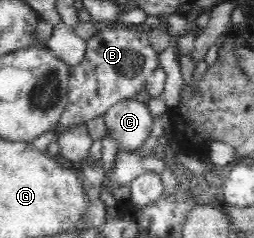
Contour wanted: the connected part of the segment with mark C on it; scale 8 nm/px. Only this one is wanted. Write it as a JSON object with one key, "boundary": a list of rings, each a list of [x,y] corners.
{"boundary":[[[128,98],[111,106],[102,115],[107,134],[118,144],[120,150],[136,150],[148,140],[153,128],[153,116],[147,103]]]}

